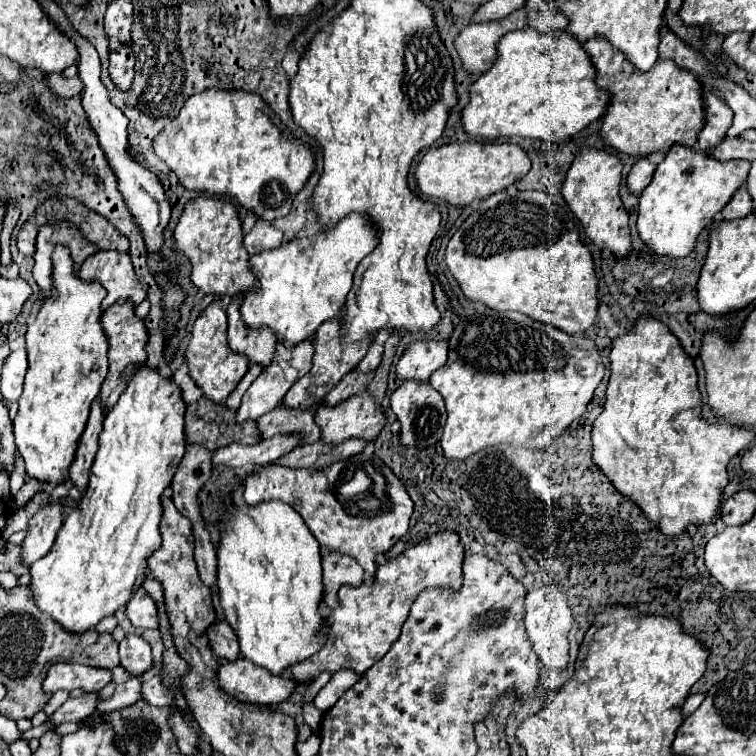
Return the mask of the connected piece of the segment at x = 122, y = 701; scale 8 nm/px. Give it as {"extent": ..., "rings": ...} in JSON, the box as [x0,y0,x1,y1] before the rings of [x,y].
{"extent":[96,677,142,711],"rings":[[[132,677],[130,681],[126,681],[124,685],[116,685],[118,691],[112,699],[108,701],[102,701],[96,711],[116,711],[116,709],[124,709],[124,707],[130,707],[132,703],[140,701],[142,695],[140,695],[140,685],[142,685],[142,677]]]}

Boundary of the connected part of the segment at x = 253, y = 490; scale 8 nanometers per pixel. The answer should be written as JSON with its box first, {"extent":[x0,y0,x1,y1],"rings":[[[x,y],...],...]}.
{"extent":[244,463,412,579],"rings":[[[334,463],[332,467],[324,467],[320,471],[308,471],[308,469],[288,469],[280,465],[266,465],[258,467],[252,477],[244,483],[244,501],[254,507],[264,501],[278,499],[282,503],[288,503],[294,511],[298,511],[304,519],[304,523],[312,529],[314,537],[318,539],[322,551],[334,551],[342,555],[350,555],[356,559],[364,571],[366,577],[372,579],[376,575],[376,555],[388,553],[408,531],[408,521],[412,515],[412,499],[408,497],[402,481],[386,467],[382,465],[380,471],[386,477],[386,493],[392,497],[392,505],[386,513],[378,513],[374,517],[368,515],[348,515],[346,509],[336,499],[336,485],[338,479],[344,475],[346,463]]]}

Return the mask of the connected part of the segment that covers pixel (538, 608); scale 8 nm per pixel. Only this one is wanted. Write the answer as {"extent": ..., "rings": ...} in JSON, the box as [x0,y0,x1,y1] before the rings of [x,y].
{"extent":[524,585,574,671],"rings":[[[544,585],[540,589],[534,589],[526,595],[524,601],[526,607],[526,615],[524,615],[524,623],[526,623],[526,633],[528,633],[528,641],[532,643],[534,653],[538,655],[540,663],[544,663],[546,667],[550,667],[552,671],[564,671],[568,665],[568,631],[574,625],[572,619],[572,611],[566,603],[566,595],[556,587],[556,585]]]}

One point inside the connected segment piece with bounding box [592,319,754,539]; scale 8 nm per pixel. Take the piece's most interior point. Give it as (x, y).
(650, 441)

